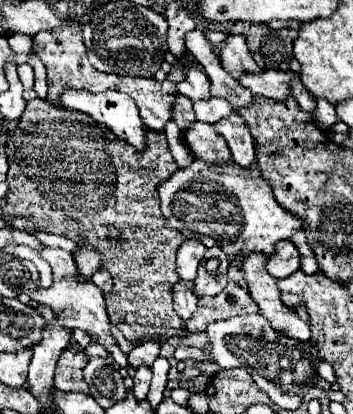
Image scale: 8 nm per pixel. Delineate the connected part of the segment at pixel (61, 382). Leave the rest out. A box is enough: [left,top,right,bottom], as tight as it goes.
[55,347,89,395]

